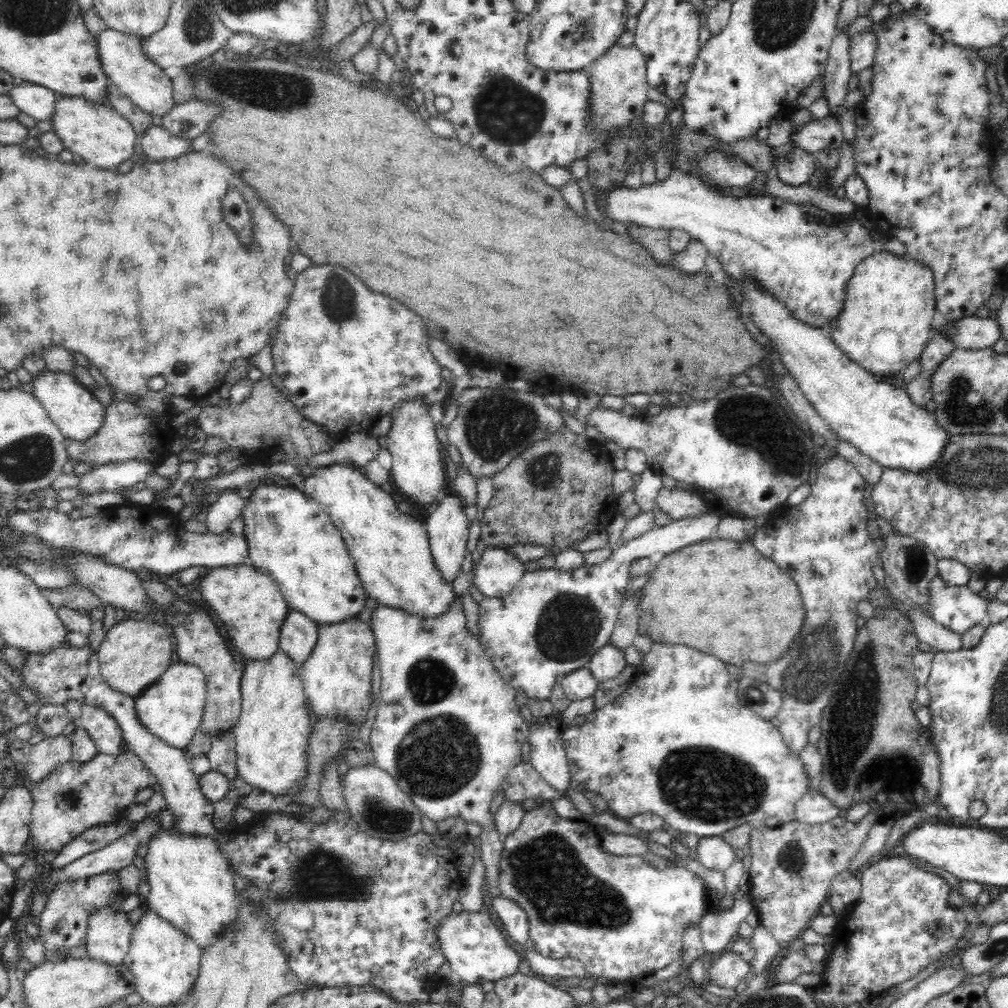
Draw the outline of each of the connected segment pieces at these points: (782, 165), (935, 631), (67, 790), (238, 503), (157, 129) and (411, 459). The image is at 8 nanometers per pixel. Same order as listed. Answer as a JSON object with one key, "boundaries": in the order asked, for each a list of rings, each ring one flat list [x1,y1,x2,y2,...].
{"boundaries":[[[792,147,786,156,778,157,776,162,778,179,790,186,807,184,818,166,816,161,815,155,811,155,802,148]],[[909,610,914,632,923,648,934,648,940,652,958,652,963,649,962,635,956,634,938,624,929,614]],[[130,750,118,754,97,751,94,758,60,765,32,790,30,836,42,850,62,850,82,832,100,824,120,821,138,790,152,787,156,777]],[[224,491,218,500,212,503,205,519,206,533,219,535,230,528,230,524,236,518,240,518,245,500,238,492]],[[150,125,144,130,144,134,137,138,142,148,142,153,147,160,169,161,173,158,188,153,190,150,190,139,182,139,170,134,162,125]],[[410,398,394,404,389,412,390,430,387,449,392,454,391,475,402,494,412,498,418,506,433,508,444,484,444,469,440,455,440,441,436,437,435,423,428,413,429,406,421,398]]]}

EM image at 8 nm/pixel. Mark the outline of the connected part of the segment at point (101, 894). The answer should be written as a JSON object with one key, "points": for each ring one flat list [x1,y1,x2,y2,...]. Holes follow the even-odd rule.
{"points":[[108,871,104,874,100,873,90,878,83,878,72,882,62,883,54,889,47,898,45,908,35,920,38,923,38,939,43,943,45,951,47,953,61,952,61,949,72,949,86,945,86,935,88,930,89,918,97,910,102,907,110,907,114,904,116,897,120,892,120,879,118,879,118,873,116,871],[54,926,60,926,58,932,52,931]]}

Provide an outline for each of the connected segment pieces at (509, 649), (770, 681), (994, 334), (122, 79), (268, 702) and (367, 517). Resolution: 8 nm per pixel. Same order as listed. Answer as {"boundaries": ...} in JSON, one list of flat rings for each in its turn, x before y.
{"boundaries":[[[708,511,699,517,672,521,664,526,656,526,638,538,633,538,617,548,599,565,584,566,570,572,562,572,551,567,525,573,520,582,502,598,484,597,479,602,479,621,481,636,479,641,498,673,517,692,524,692,528,698,546,700,551,689,561,683,566,676,587,667,590,660,604,646,608,645,614,630,619,610,624,602,626,584,629,581,629,566,636,558,652,556,655,552,670,554,693,544,710,539,710,532,716,528,721,516]],[[837,455,836,457,829,459,823,464,816,472,813,474,813,480,811,482,811,492,809,496,797,507,785,507,780,511,779,514,775,515,768,524,764,524,758,528,753,536,752,543,758,549,760,554,766,555,768,558,771,558,780,566,782,572,790,574,794,583,798,584,798,590,800,596,802,597,802,602,804,605,804,612,806,612,806,618,804,618,804,624,798,632,798,636,794,638,794,642,790,644,790,650,784,654,778,661,773,661,770,663,767,668,767,686,773,690,778,690,781,694,782,706,778,715,775,717,780,724,780,733,784,742,790,747,790,750,793,750,796,754,809,744,808,742,808,731,811,728,818,727,820,723,820,716,822,715,823,708,828,704,832,692,834,692,834,684,836,680,842,676,842,672,846,669,846,662,852,650,854,650,854,641,856,635,858,634,858,626,856,625,856,619,858,618,858,602,860,600,867,600,871,590,877,588,877,580,875,579,875,574,873,573,874,565,879,561,878,554,878,543,877,541,870,537,868,534,868,510,866,505,864,505,864,489,865,481,856,471,854,465]],[[976,316,964,318,956,322,945,322,939,328,931,327,931,331,940,333,948,339,954,347,964,350,978,350,992,347,1000,338,996,320,977,318]],[[107,28,96,36,98,61,102,65,102,71,107,80,114,85,118,91,146,112,154,116,164,116,172,107,172,83,164,75,162,69,155,65,140,49,140,37,136,34,126,34]],[[280,648,271,658,249,661,242,674,240,693,241,716,233,728,239,777,251,787,274,795,298,794,313,720,306,706,299,667]],[[334,462,330,466,314,468,311,474,298,478,296,483,306,495,322,506,334,526,340,531,346,550,354,559,354,568,362,588,370,600,378,605,417,614,421,618,432,618,448,610,448,604,454,600,455,594,452,585,446,583,440,577,438,569,434,567,425,526,410,515,402,513,392,495,370,482,361,469,350,464]]]}

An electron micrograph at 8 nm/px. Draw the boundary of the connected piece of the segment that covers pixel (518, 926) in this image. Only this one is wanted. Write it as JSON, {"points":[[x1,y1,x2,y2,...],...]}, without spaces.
{"points":[[489,895,489,905,494,914,500,918,504,932,510,937,514,944,522,945,529,940,528,919,520,905,500,895]]}

